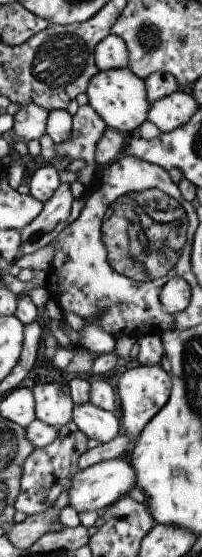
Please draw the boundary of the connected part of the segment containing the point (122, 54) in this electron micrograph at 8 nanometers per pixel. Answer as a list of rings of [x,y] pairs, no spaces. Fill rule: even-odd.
[[[109,33],[96,44],[93,60],[98,71],[128,68],[128,50],[124,40],[120,36]]]

